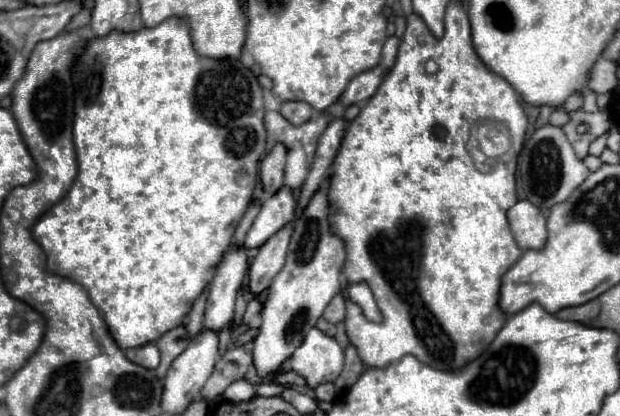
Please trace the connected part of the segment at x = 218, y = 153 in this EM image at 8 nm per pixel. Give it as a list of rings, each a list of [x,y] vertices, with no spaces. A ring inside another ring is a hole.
[[[167,18],[155,28],[141,28],[137,32],[109,32],[101,38],[91,38],[85,44],[85,52],[77,58],[73,68],[75,86],[75,116],[73,116],[73,144],[79,162],[79,174],[67,192],[67,196],[49,210],[49,216],[41,216],[33,226],[33,238],[47,254],[49,268],[55,274],[69,276],[85,286],[91,302],[101,312],[111,336],[121,348],[133,348],[147,342],[155,342],[159,336],[183,324],[185,314],[191,310],[193,300],[211,282],[221,256],[231,248],[233,232],[243,218],[247,204],[253,196],[257,182],[257,164],[267,146],[267,132],[263,124],[263,90],[253,80],[253,72],[235,58],[213,60],[199,56],[193,48],[187,22],[183,18]]]

